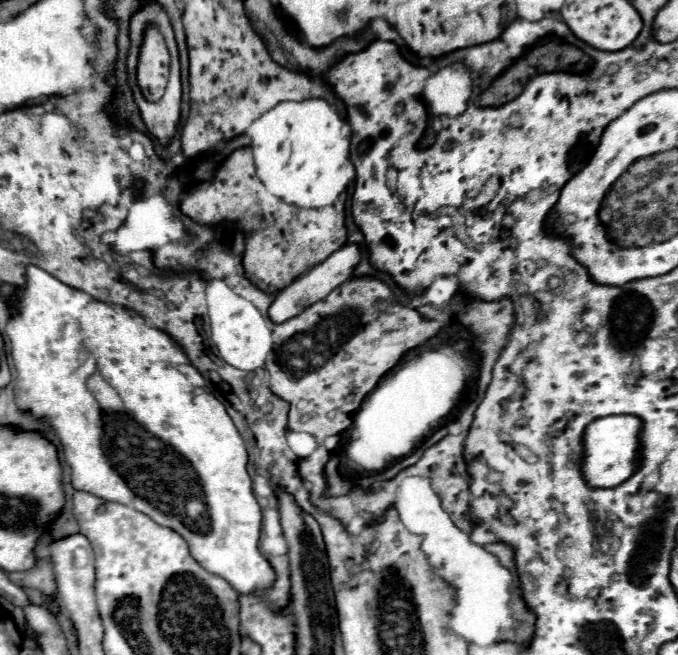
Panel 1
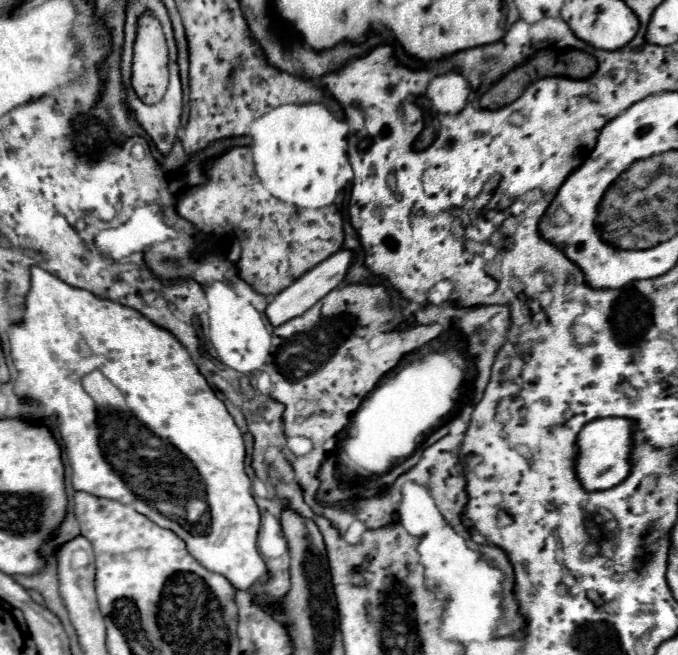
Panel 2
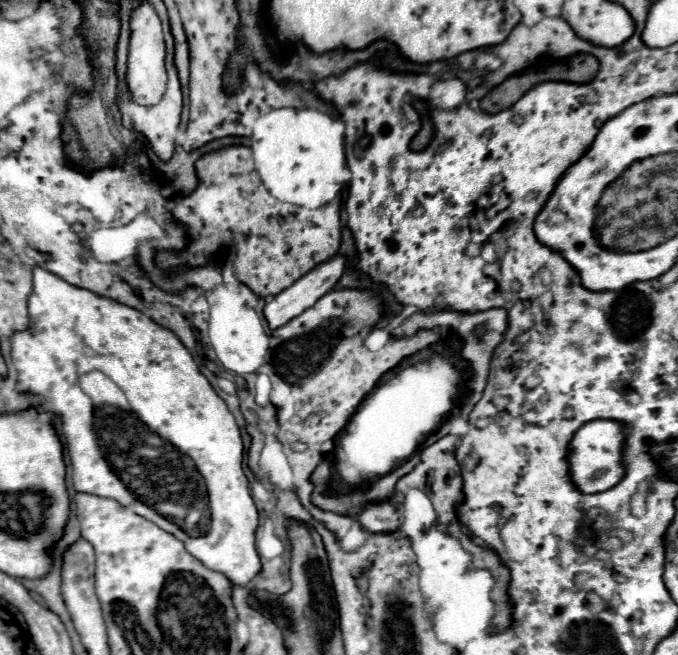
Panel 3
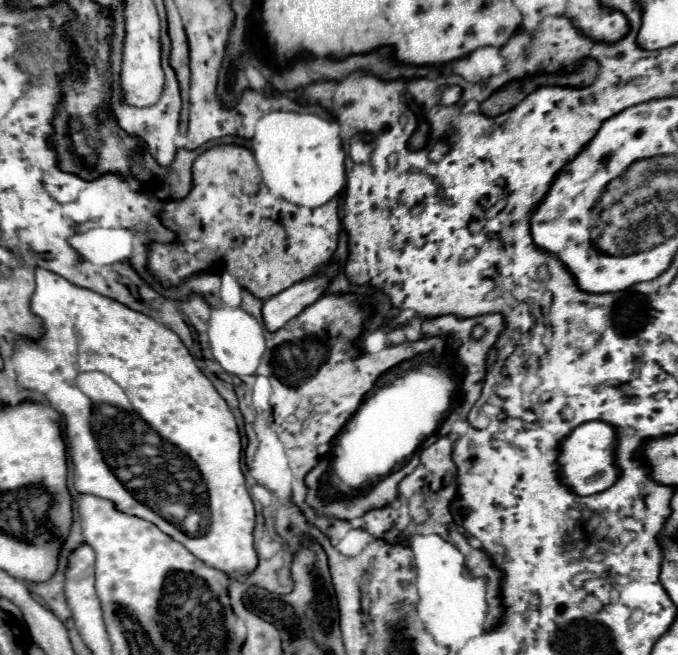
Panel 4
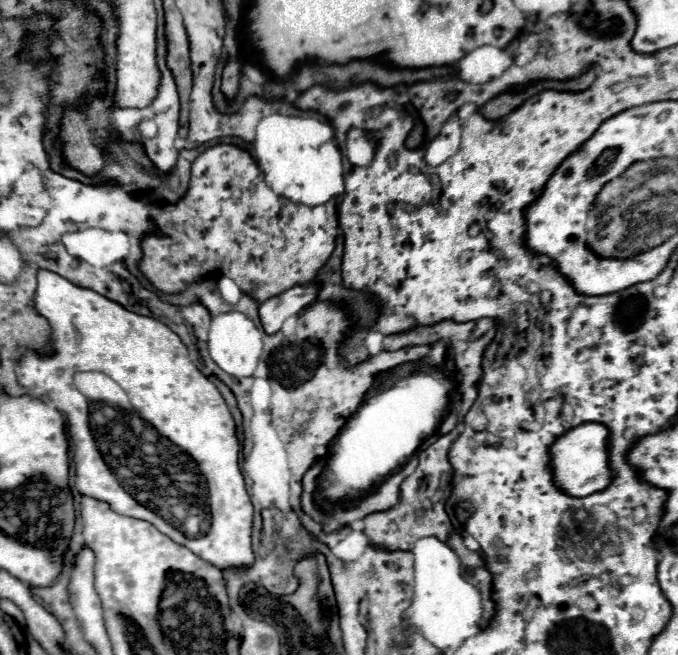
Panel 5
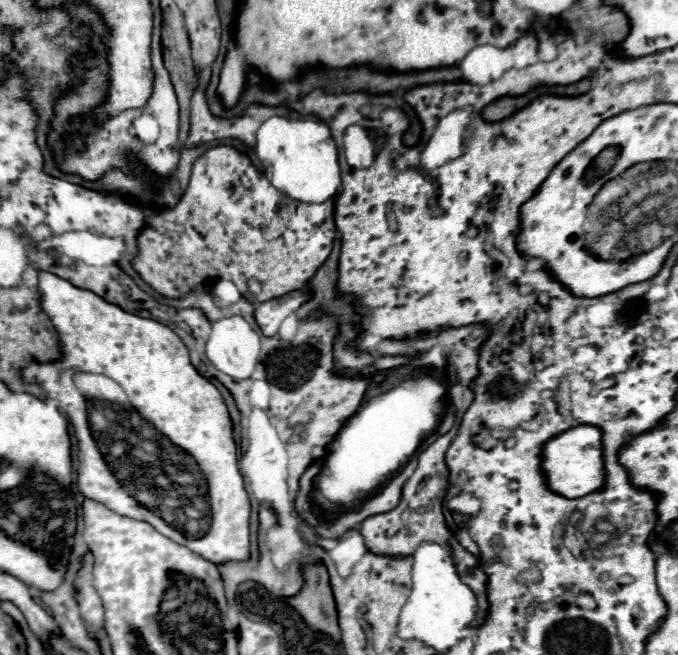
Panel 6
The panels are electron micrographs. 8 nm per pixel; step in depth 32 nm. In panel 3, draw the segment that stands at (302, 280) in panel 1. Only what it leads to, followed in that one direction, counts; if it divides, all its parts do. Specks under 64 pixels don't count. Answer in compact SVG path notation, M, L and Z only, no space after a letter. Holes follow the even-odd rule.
M334 256L328 262L314 268L308 276L296 280L290 288L282 290L274 298L270 298L264 306L264 318L270 330L276 330L296 318L300 312L310 308L320 296L330 292L338 278L346 268L346 260L342 256Z

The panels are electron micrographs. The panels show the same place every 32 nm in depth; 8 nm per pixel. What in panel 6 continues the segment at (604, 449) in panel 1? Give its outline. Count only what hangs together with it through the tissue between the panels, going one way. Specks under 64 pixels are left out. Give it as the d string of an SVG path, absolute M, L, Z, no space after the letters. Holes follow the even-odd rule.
M582 424L544 442L540 452L540 472L544 476L546 488L564 498L580 498L598 490L604 484L600 438L602 438L600 428Z

